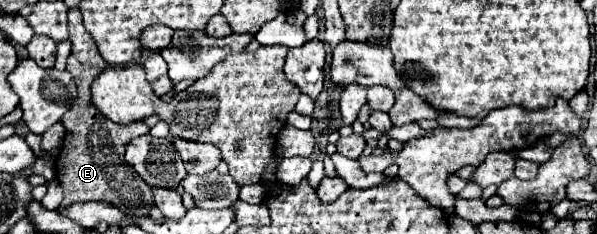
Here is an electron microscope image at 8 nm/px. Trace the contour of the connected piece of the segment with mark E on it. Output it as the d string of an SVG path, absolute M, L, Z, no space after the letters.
M105 117L101 119L61 119L65 125L65 139L63 147L57 155L55 169L57 179L63 187L65 199L63 205L77 203L77 201L103 201L113 207L123 209L127 215L149 215L149 209L153 205L153 193L151 187L125 163L125 145L133 141L135 137L145 135L149 129L143 121L131 123L121 127L119 123L113 123Z

